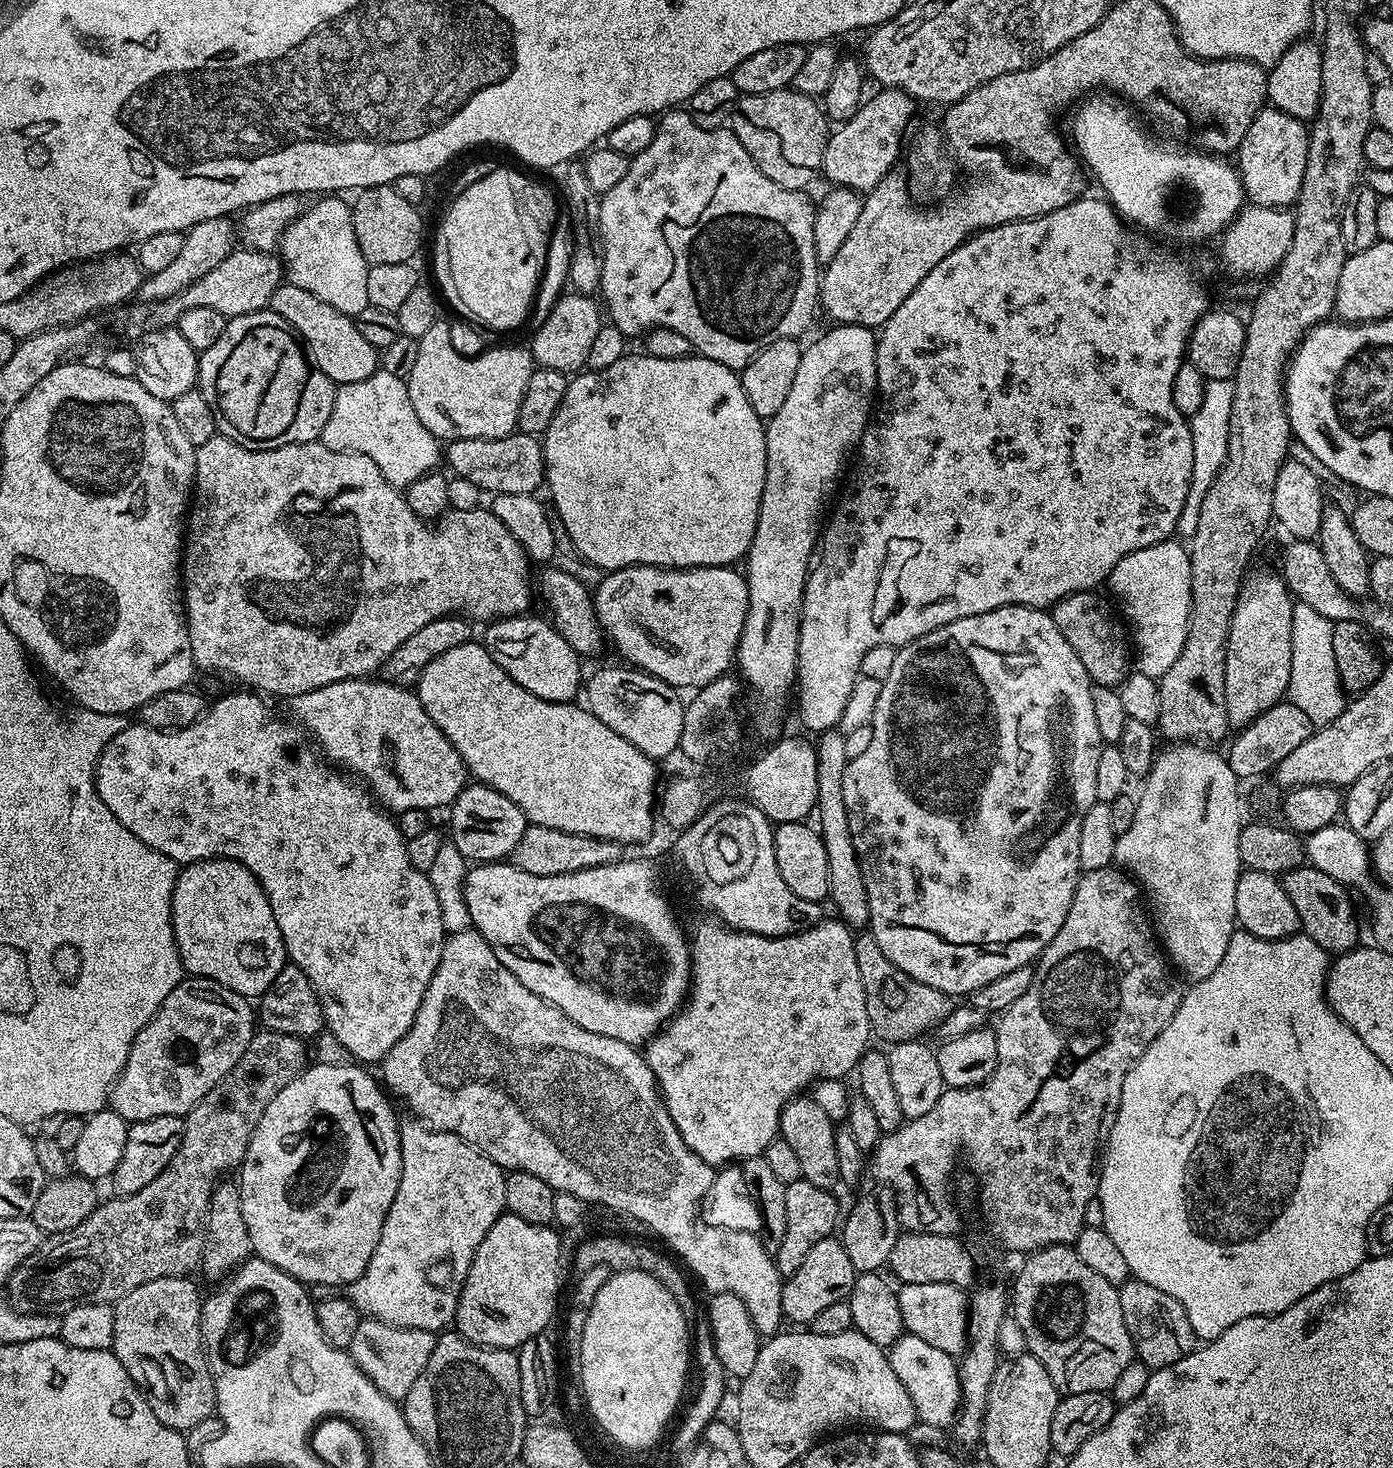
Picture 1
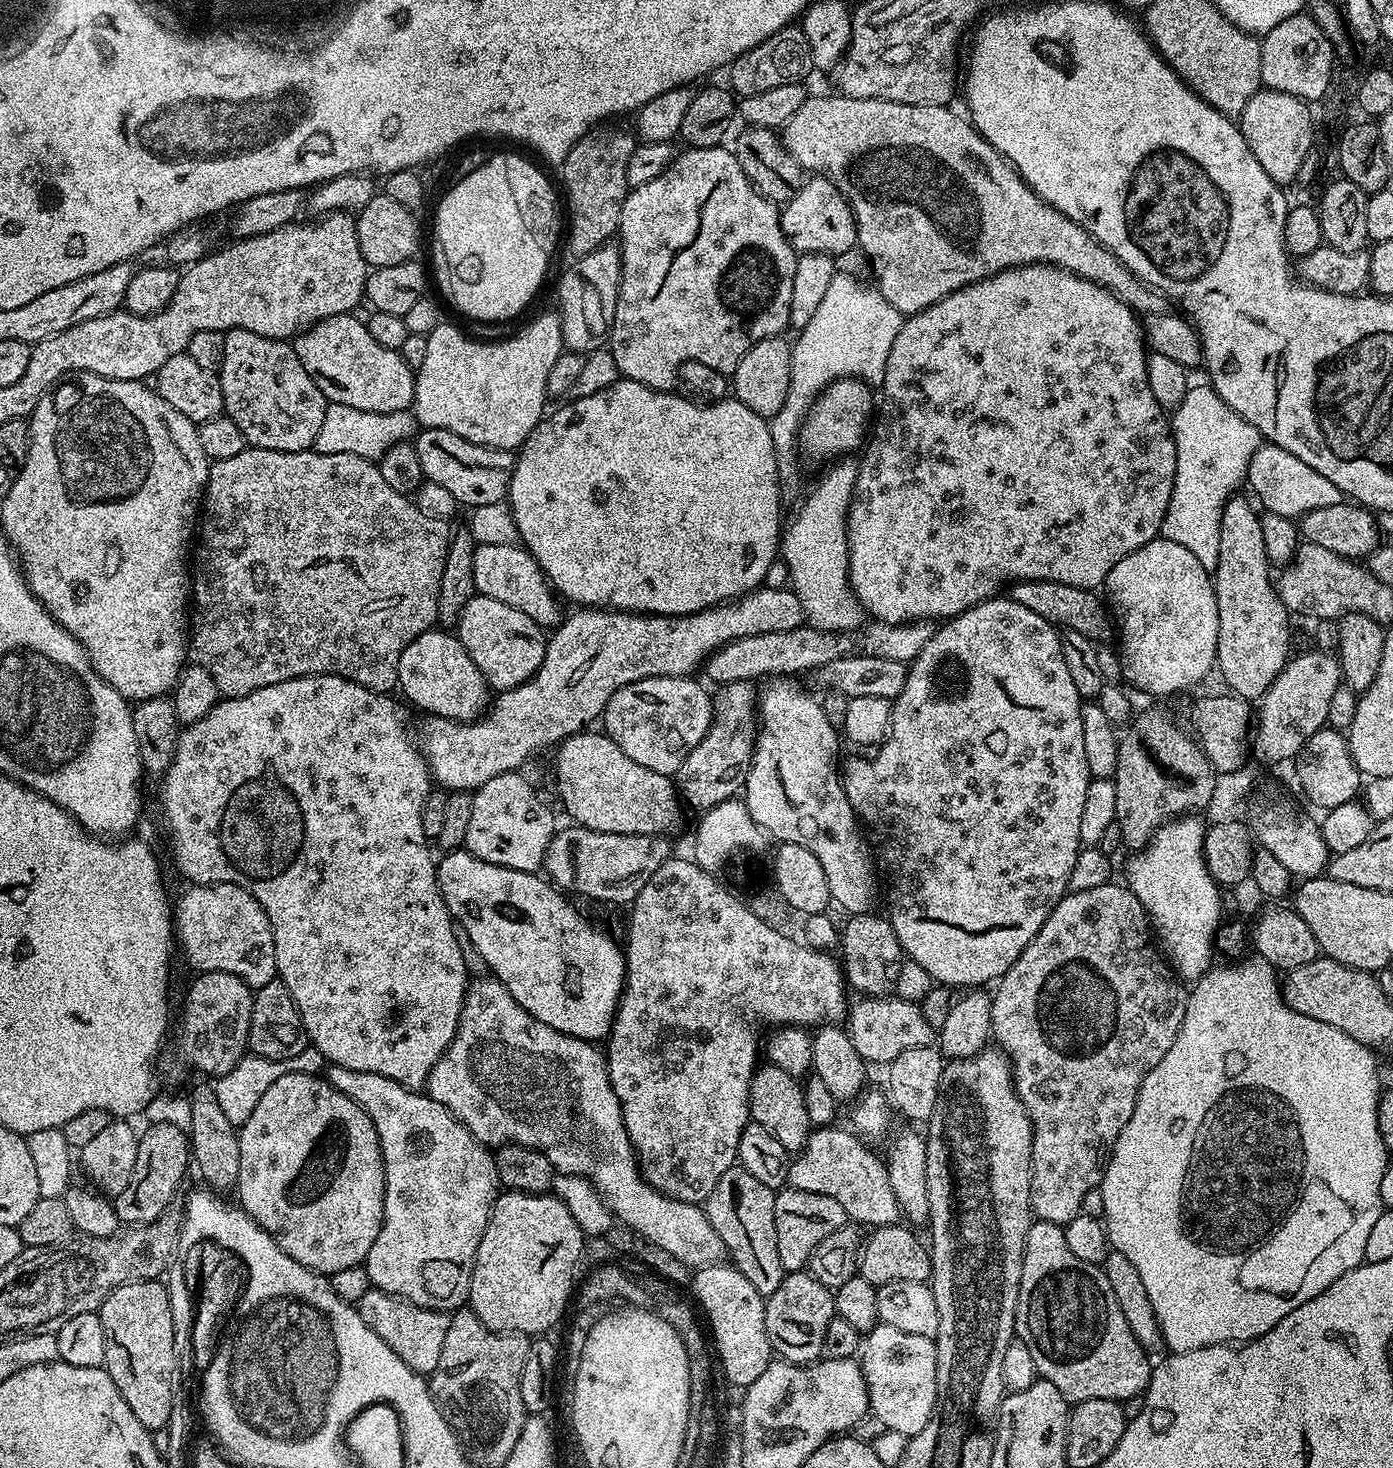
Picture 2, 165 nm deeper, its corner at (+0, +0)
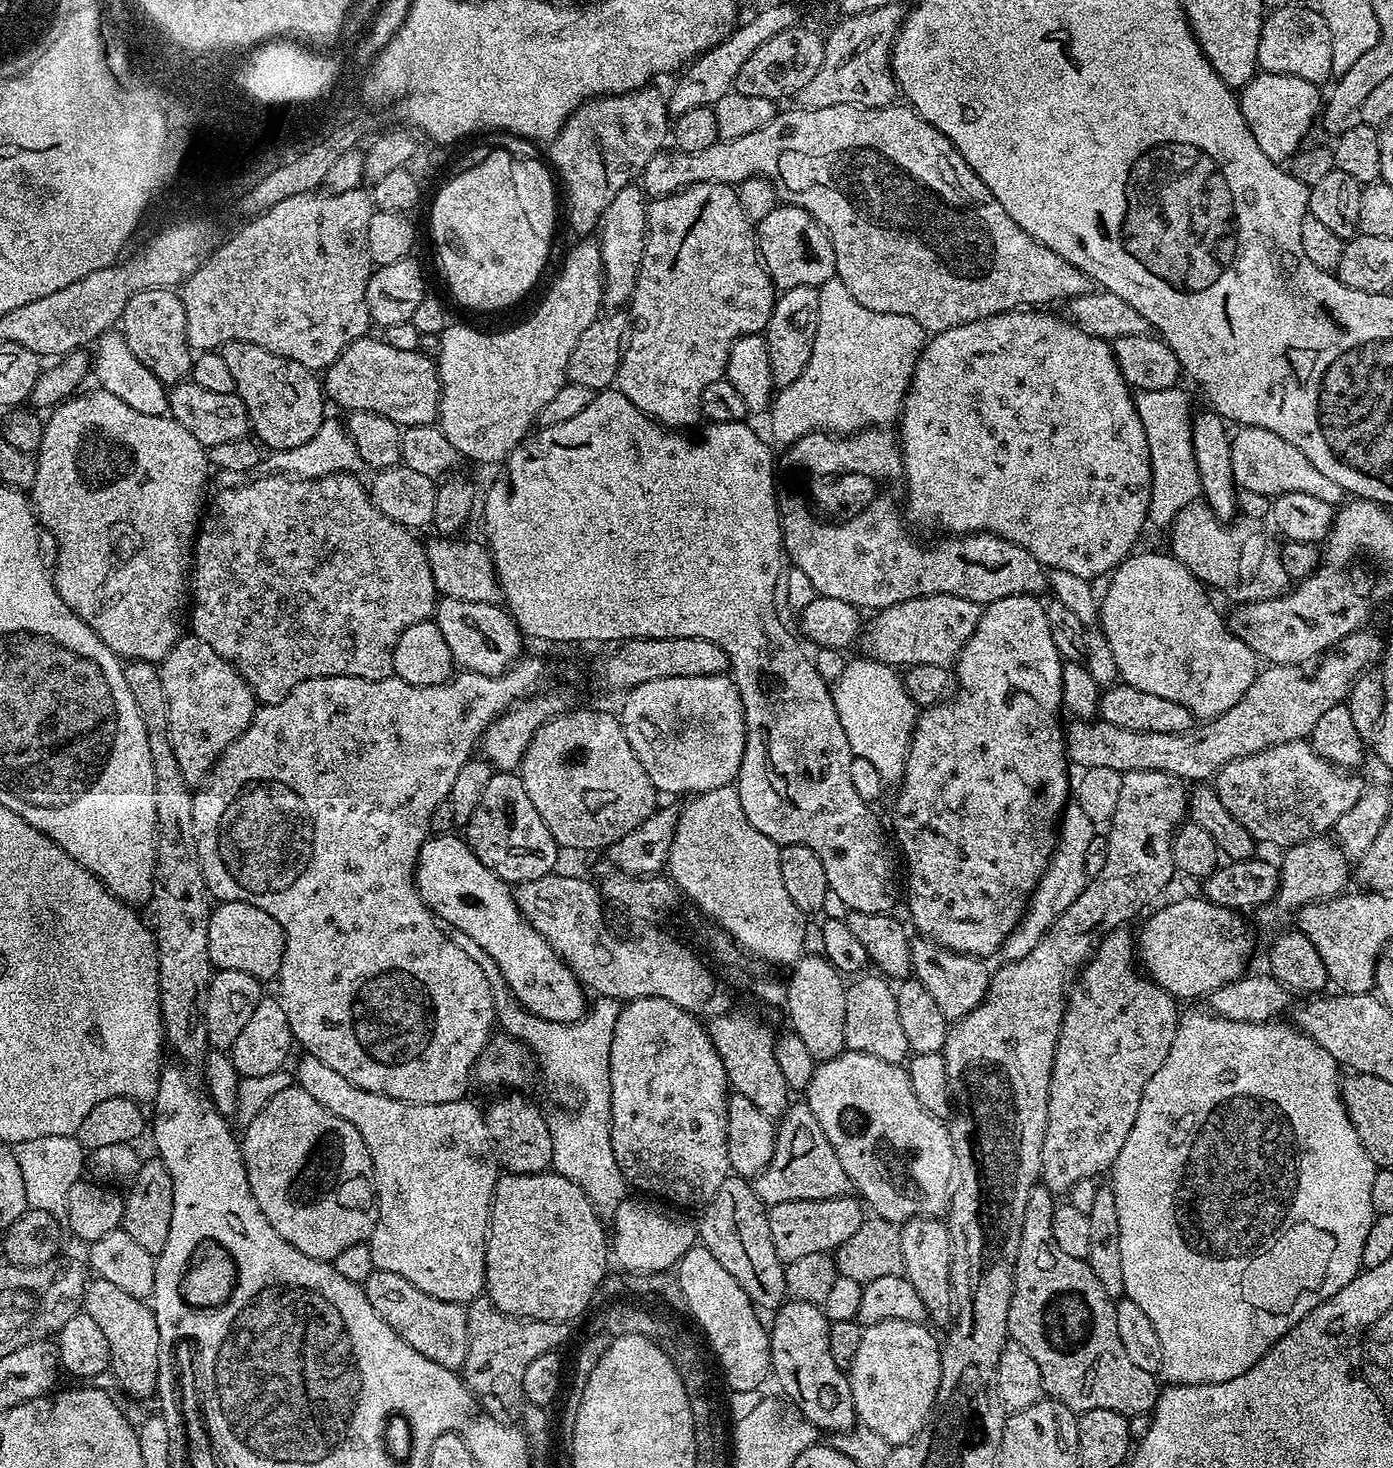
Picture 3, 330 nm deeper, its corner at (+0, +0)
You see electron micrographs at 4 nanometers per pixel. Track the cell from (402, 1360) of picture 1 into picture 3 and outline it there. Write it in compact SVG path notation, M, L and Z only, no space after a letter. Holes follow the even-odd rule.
M376 1268L362 1283L370 1306L386 1322L386 1326L394 1329L404 1341L418 1354L430 1358L430 1362L438 1362L438 1366L453 1370L463 1369L468 1349L468 1313L465 1305L446 1302L418 1290L402 1274L394 1274L390 1270Z

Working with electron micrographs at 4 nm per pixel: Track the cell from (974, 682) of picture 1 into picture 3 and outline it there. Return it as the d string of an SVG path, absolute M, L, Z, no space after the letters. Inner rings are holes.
M1011 596L998 598L983 609L974 634L954 661L954 680L958 687L947 698L927 705L916 717L916 729L912 731L912 742L908 745L908 757L904 763L904 776L898 782L900 793L896 796L892 828L908 863L908 912L912 915L912 924L920 931L917 933L921 937L949 952L962 952L965 956L988 958L991 952L992 955L999 953L1006 938L1020 923L1032 891L1048 869L1048 861L1056 850L1058 825L1070 800L1070 761L1064 747L1065 729L1062 724L1060 728L1060 712L1064 708L1063 663L1050 634L1050 622L1046 622L1046 607L1038 601L1036 596Z

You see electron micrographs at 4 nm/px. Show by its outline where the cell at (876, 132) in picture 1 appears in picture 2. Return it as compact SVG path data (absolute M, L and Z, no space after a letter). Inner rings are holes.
M816 174L808 179L801 183L795 198L783 205L780 214L782 234L798 254L827 254L840 258L843 252L857 247L856 220L852 216L852 209L827 175Z

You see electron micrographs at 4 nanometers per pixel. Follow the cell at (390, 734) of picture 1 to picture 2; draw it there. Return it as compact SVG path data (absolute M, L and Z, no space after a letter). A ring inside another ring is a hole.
M761 586L746 596L715 604L713 608L706 608L689 616L654 616L581 607L547 637L542 666L538 666L538 670L524 684L503 689L497 695L500 697L491 701L490 707L479 720L461 722L434 715L425 719L428 721L421 726L420 736L418 732L418 747L428 762L433 781L441 789L454 792L481 788L483 784L490 782L490 778L498 778L498 774L523 769L523 764L535 752L548 747L551 749L567 736L585 731L591 725L588 724L591 720L599 721L603 717L606 702L610 702L610 698L622 686L655 676L691 677L695 673L692 671L695 668L697 671L723 644L754 634L774 634L801 627L805 623L804 611L795 592L787 587L768 587Z

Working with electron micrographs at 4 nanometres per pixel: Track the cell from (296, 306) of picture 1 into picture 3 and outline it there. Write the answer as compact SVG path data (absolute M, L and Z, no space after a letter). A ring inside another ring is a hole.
M372 339L355 340L346 346L340 357L323 373L322 387L327 399L341 404L344 410L382 414L404 428L432 424L440 414L440 369L437 361L419 350L394 350L394 346L385 344L383 339Z

